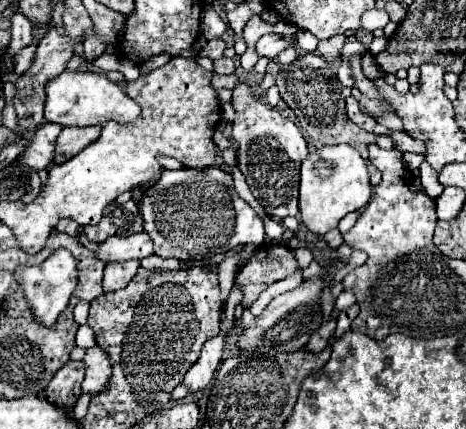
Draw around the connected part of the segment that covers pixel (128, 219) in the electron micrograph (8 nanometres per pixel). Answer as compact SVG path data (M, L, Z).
M129 200L123 206L109 204L103 212L103 220L95 226L83 228L87 238L93 238L95 242L105 242L111 236L127 236L133 232L143 230L143 218L139 214L139 206L135 200Z

